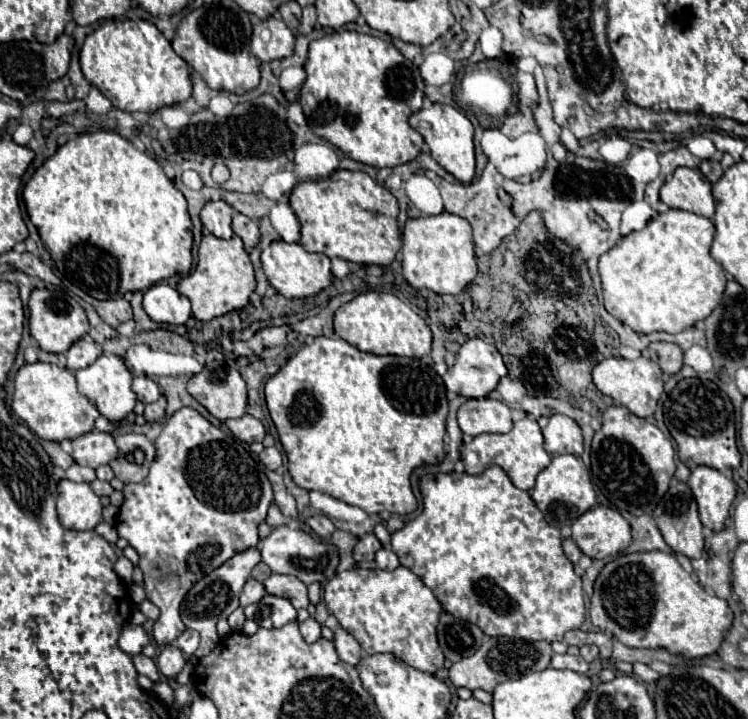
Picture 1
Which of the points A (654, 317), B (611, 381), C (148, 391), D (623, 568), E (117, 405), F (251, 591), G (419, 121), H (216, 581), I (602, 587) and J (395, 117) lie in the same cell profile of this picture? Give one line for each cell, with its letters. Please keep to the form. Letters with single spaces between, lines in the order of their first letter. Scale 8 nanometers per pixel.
A
B
C
D I
E
F
G
H
J

